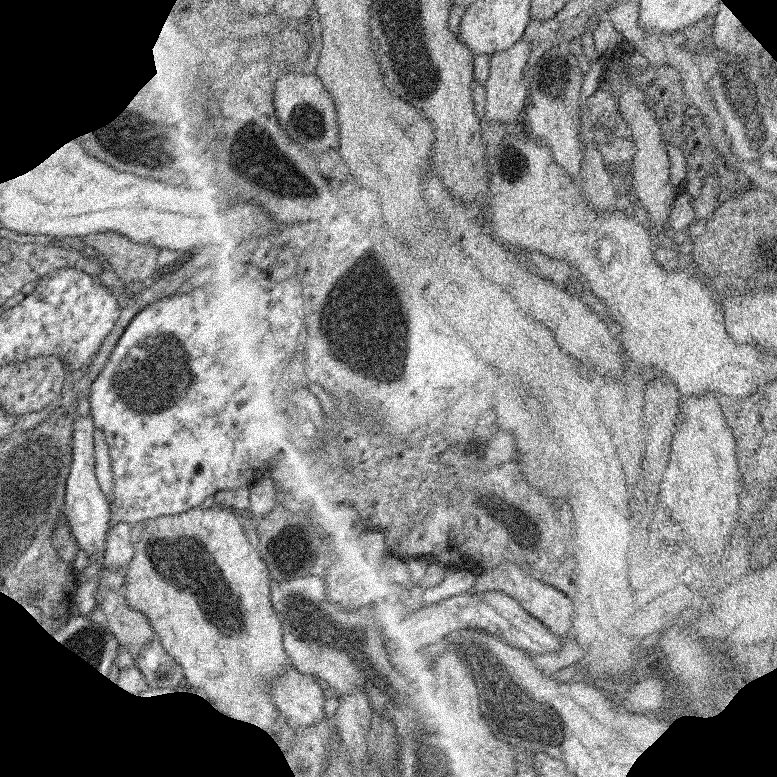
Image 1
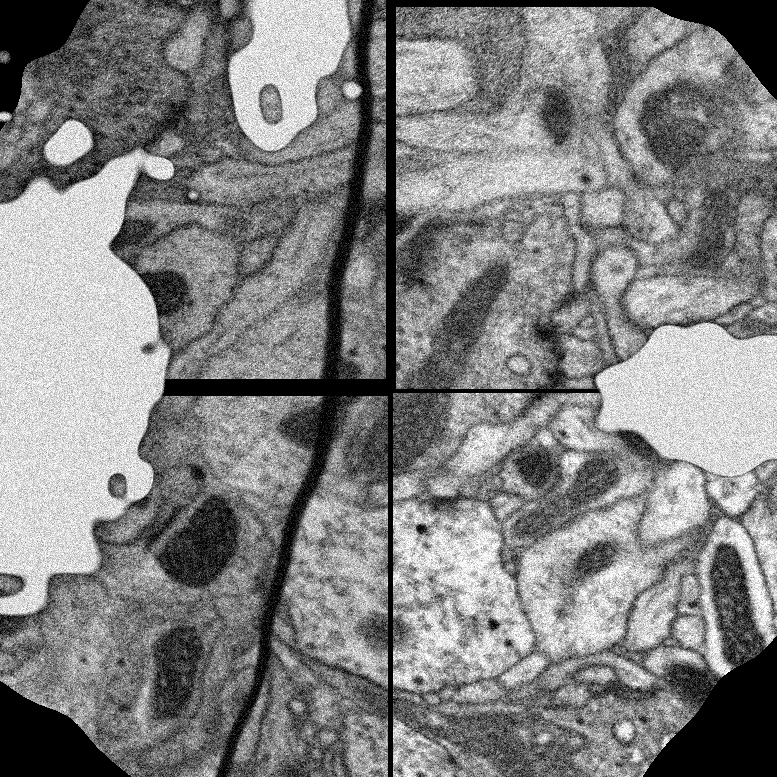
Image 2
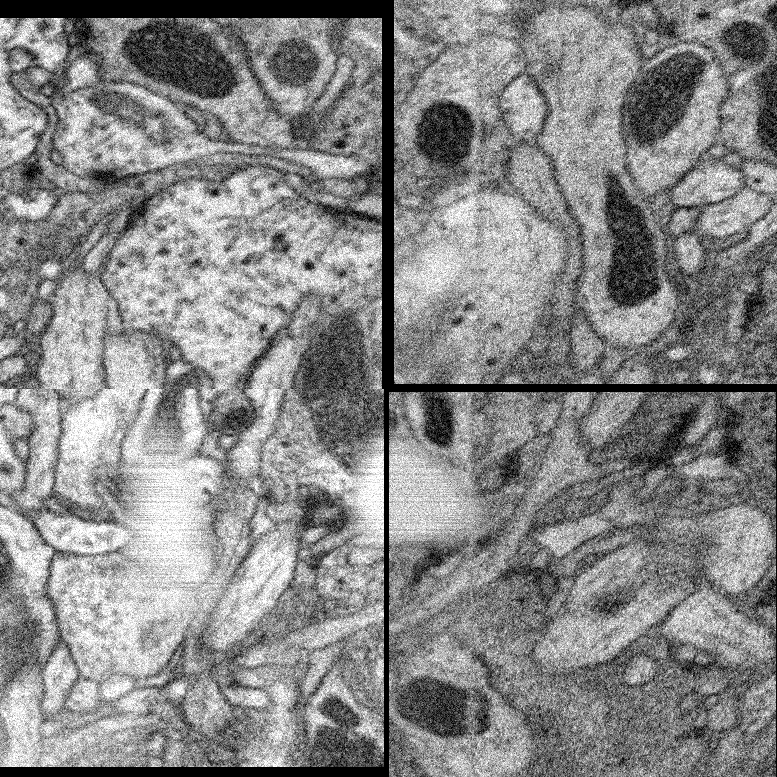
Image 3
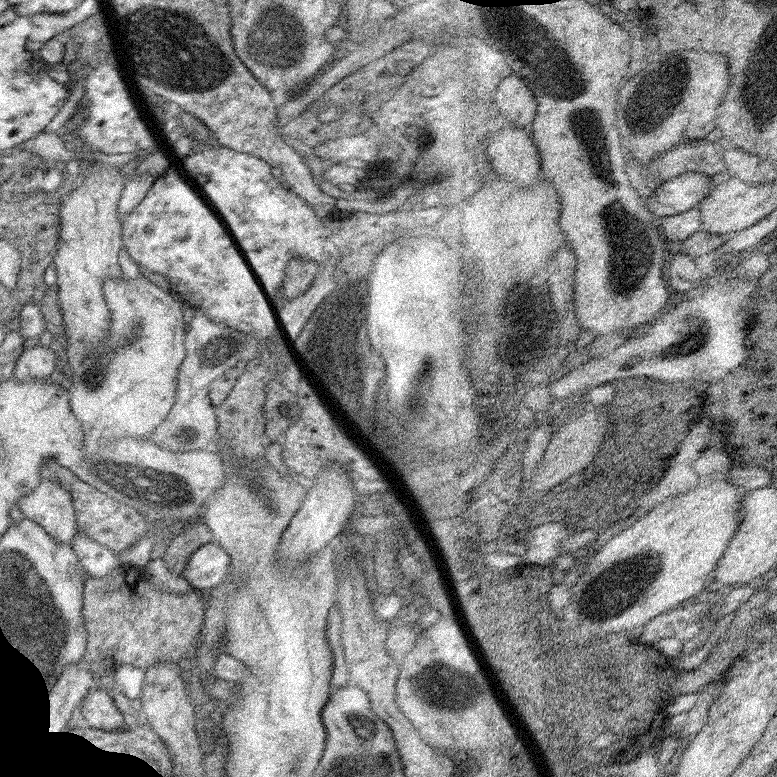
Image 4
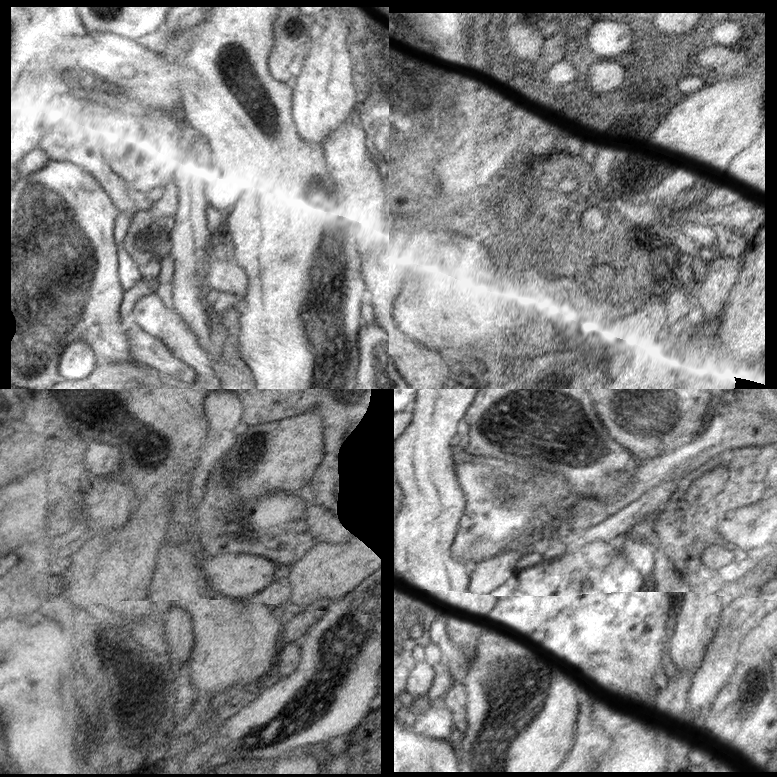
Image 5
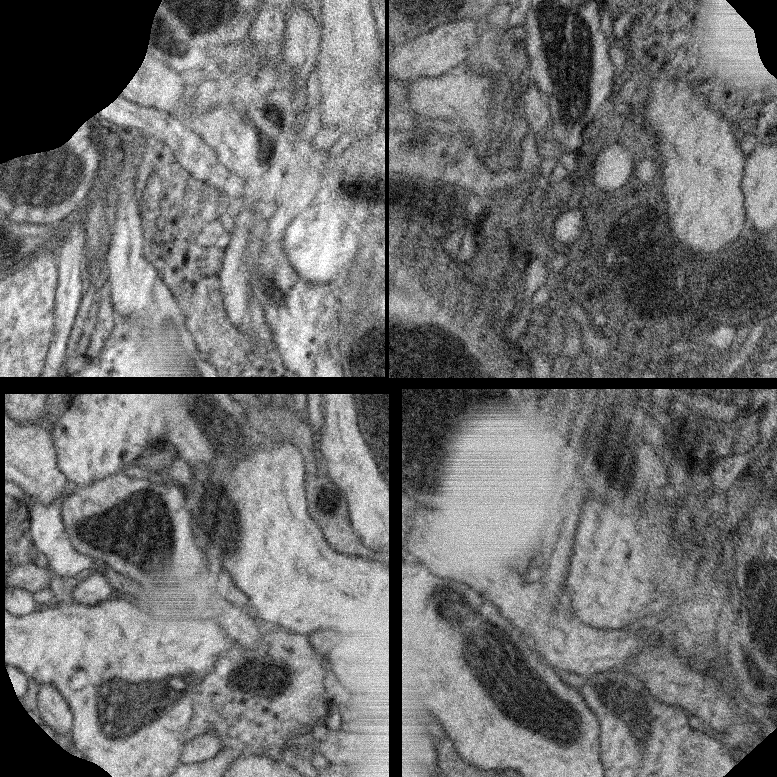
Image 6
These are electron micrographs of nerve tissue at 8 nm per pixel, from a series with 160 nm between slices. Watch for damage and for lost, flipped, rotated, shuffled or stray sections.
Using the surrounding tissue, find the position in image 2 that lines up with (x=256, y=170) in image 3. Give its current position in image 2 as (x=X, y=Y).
(x=311, y=653)

